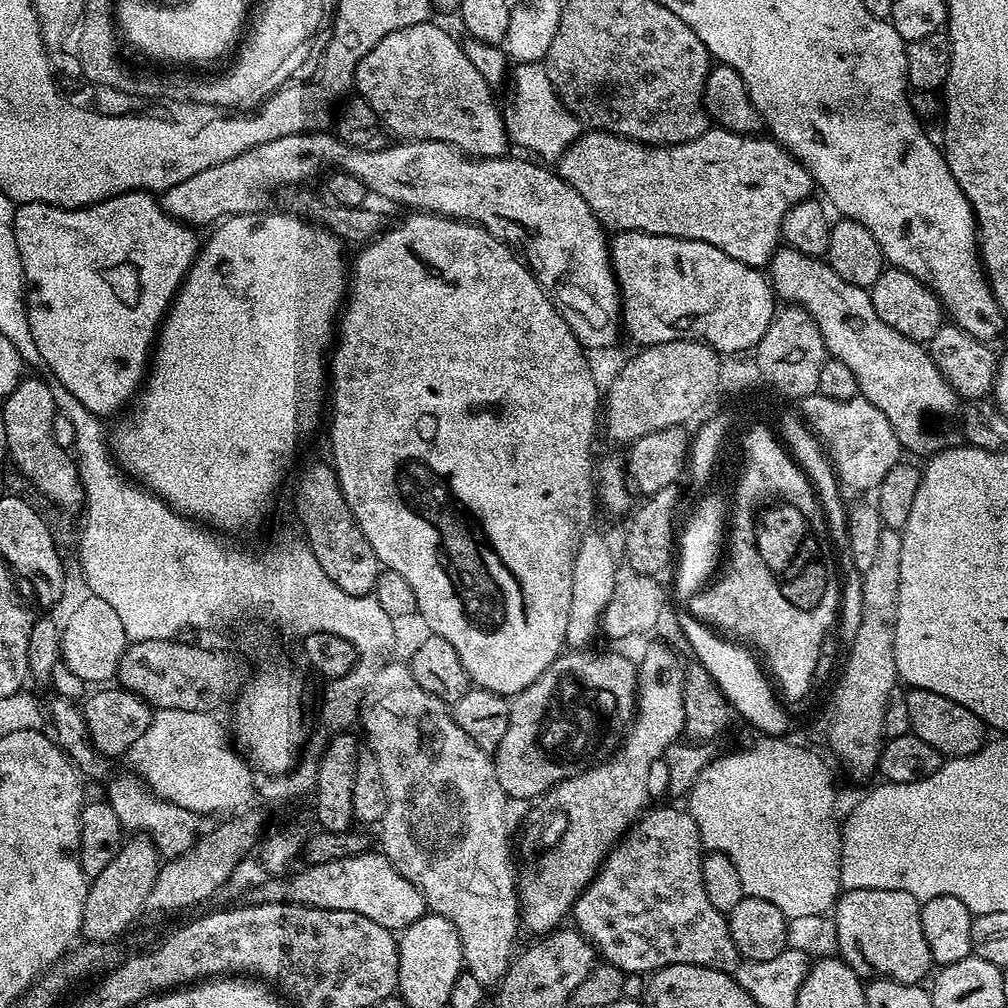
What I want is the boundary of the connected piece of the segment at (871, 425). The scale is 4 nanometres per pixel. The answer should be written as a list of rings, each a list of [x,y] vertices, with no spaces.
[[[862,395],[849,400],[812,400],[812,404],[820,404],[820,408],[824,408],[820,416],[812,416],[811,424],[816,424],[816,428],[828,436],[823,446],[835,464],[837,476],[848,476],[848,484],[852,488],[879,489],[882,478],[886,478],[886,474],[890,474],[890,470],[902,460],[900,440],[894,426],[890,426],[890,418],[886,418],[878,406]]]

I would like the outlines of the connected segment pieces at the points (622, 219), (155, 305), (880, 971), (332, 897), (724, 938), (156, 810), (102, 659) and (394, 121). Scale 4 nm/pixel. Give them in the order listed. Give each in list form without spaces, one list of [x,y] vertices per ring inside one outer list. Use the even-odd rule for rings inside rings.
[[[712,126],[692,140],[685,140],[681,144],[657,144],[653,146],[642,144],[638,140],[628,140],[625,136],[615,136],[613,132],[588,130],[576,137],[576,140],[561,153],[558,159],[558,165],[560,165],[560,168],[558,167],[558,175],[581,192],[587,199],[590,210],[596,215],[596,219],[600,221],[605,229],[616,228],[612,230],[617,233],[649,232],[655,236],[677,236],[683,240],[706,242],[710,246],[718,246],[718,250],[730,254],[730,258],[734,258],[746,266],[763,269],[771,261],[773,252],[781,243],[782,233],[780,227],[786,218],[786,214],[798,202],[809,199],[813,195],[814,181],[808,173],[808,169],[792,153],[787,152],[782,144],[777,144],[771,138],[763,140],[762,137],[763,135],[760,134],[743,136],[719,126]]]
[[[143,190],[120,192],[86,208],[67,209],[54,204],[21,204],[17,207],[14,238],[24,263],[28,321],[30,334],[34,334],[34,346],[38,346],[38,354],[42,354],[48,372],[56,375],[60,383],[57,385],[74,394],[96,417],[106,418],[111,412],[119,413],[119,408],[124,403],[127,405],[141,387],[154,337],[168,305],[200,251],[201,241],[196,240],[196,232],[195,227],[164,213],[163,203],[153,193]],[[123,264],[136,267],[136,280],[140,283],[132,305],[123,300],[123,282],[112,280],[108,273]]]
[[[849,888],[841,891],[834,905],[837,948],[835,951],[839,959],[845,960],[862,978],[873,976],[897,980],[903,984],[920,984],[923,976],[927,977],[934,968],[930,946],[926,946],[926,934],[922,934],[920,905],[921,901],[916,900],[914,894],[906,894],[906,890]]]
[[[369,850],[360,854],[340,857],[338,859],[311,863],[306,869],[286,878],[287,876],[267,877],[268,880],[256,886],[252,890],[251,899],[255,903],[290,903],[298,905],[310,905],[316,909],[346,910],[347,912],[362,914],[370,918],[380,926],[386,926],[393,932],[401,932],[409,927],[414,921],[427,913],[428,907],[424,896],[412,883],[400,874],[384,854]]]
[[[683,807],[654,808],[645,811],[609,852],[596,871],[596,877],[576,899],[571,919],[576,919],[575,927],[591,941],[597,953],[626,974],[651,974],[667,964],[693,964],[732,972],[742,957],[728,929],[727,915],[720,912],[710,898],[706,898],[700,869],[704,864],[704,856],[700,852],[702,841],[692,813]]]
[[[124,776],[121,780],[110,781],[108,796],[106,795],[107,803],[112,805],[114,814],[118,814],[121,829],[128,831],[129,828],[129,833],[145,834],[150,837],[159,855],[164,858],[180,856],[187,848],[191,848],[198,839],[197,813],[186,810],[182,806],[174,806],[168,800],[154,795],[143,783],[133,777],[130,778]]]
[[[88,594],[78,603],[63,621],[60,638],[61,661],[77,674],[86,684],[104,684],[115,675],[121,656],[125,652],[128,639],[119,621],[118,614],[102,598]],[[109,679],[109,680],[108,680]]]
[[[425,22],[414,26],[406,26],[386,34],[386,38],[382,38],[382,42],[378,42],[378,46],[374,46],[374,50],[370,50],[370,54],[366,54],[360,59],[354,77],[355,89],[359,89],[361,94],[364,95],[363,103],[376,113],[379,123],[385,129],[388,127],[396,135],[393,137],[446,142],[447,144],[453,144],[455,148],[459,148],[462,152],[467,152],[473,158],[499,158],[505,155],[509,151],[508,146],[510,147],[509,133],[506,127],[505,113],[500,113],[500,108],[496,105],[495,98],[492,97],[493,85],[488,84],[486,78],[482,78],[482,74],[474,68],[474,62],[470,62],[470,58],[464,53],[463,43],[459,39],[456,41],[446,29],[439,28],[438,25],[432,23]]]

